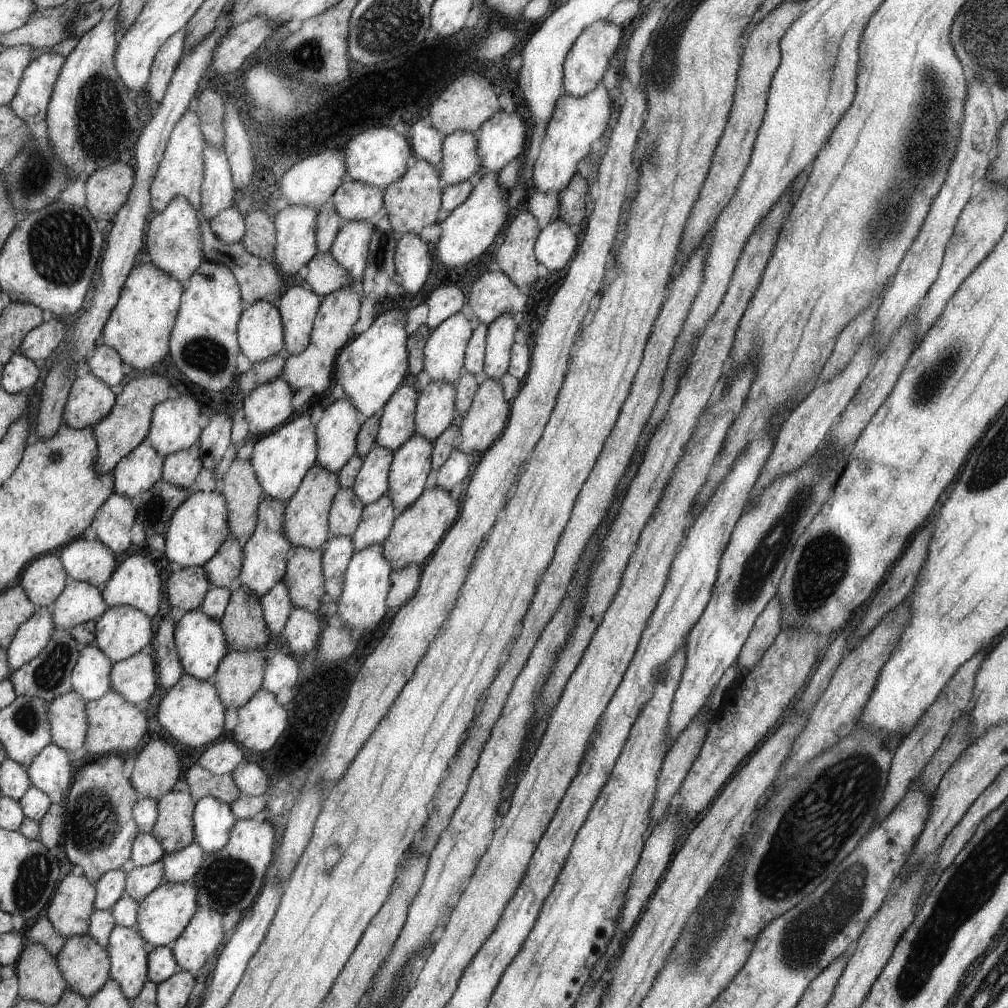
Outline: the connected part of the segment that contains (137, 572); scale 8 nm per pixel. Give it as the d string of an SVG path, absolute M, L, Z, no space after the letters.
M136 554L118 566L101 593L110 607L133 606L152 618L160 610L164 582L158 568Z

